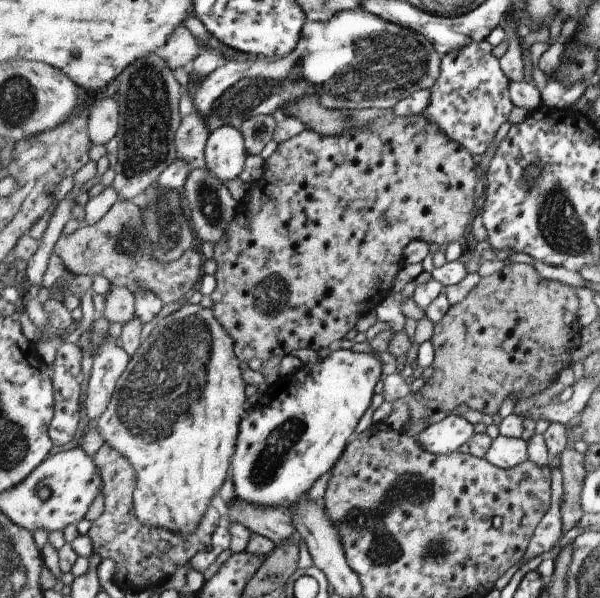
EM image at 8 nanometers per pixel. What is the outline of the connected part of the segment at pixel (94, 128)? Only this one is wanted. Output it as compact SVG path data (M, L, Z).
M110 96L94 98L89 104L90 137L94 144L107 144L120 127L120 104Z

